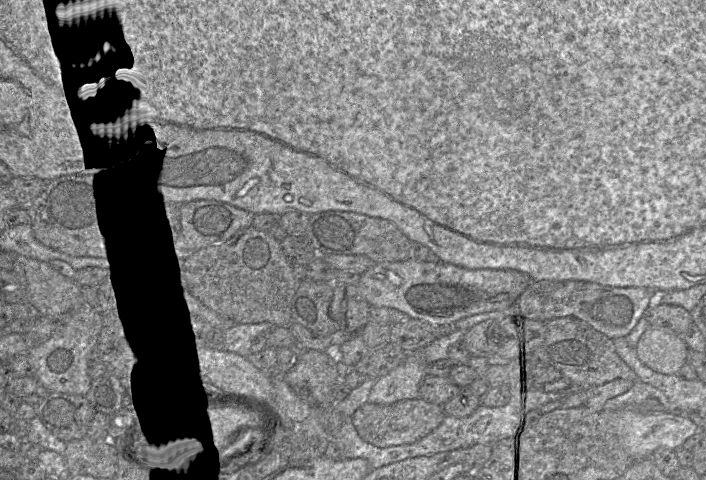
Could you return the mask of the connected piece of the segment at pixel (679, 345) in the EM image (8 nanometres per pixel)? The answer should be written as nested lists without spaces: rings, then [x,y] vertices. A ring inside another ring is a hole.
[[[654,326],[642,334],[635,349],[645,366],[666,375],[677,375],[689,352],[682,335]]]

